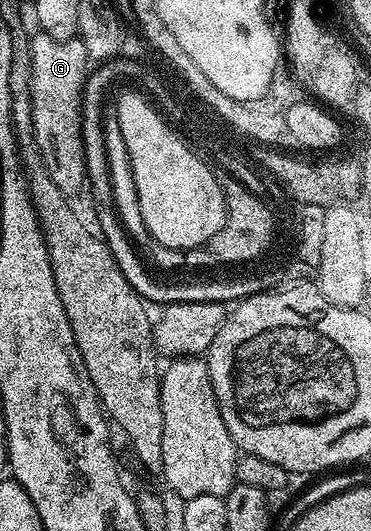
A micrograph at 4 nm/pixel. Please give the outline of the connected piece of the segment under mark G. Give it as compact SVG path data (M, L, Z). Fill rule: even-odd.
M40 30L32 33L29 52L33 55L31 62L31 94L33 95L33 125L37 135L37 145L41 148L41 157L61 191L66 194L84 189L87 184L85 175L85 147L81 137L81 106L85 95L85 81L91 75L91 61L83 42L79 38L60 40L51 38L51 34Z

